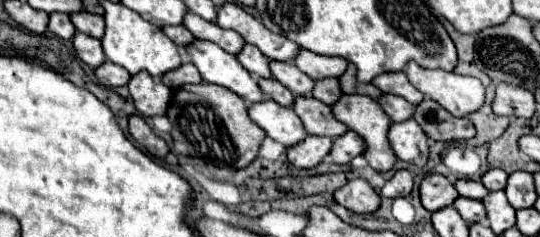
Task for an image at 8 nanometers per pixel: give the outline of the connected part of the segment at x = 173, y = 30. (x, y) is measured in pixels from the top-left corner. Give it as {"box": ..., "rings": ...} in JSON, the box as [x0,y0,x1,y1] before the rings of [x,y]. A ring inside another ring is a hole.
{"box":[163,25,193,45],"rings":[[[167,25],[163,33],[177,45],[187,45],[189,41],[193,41],[193,35],[183,25]]]}

